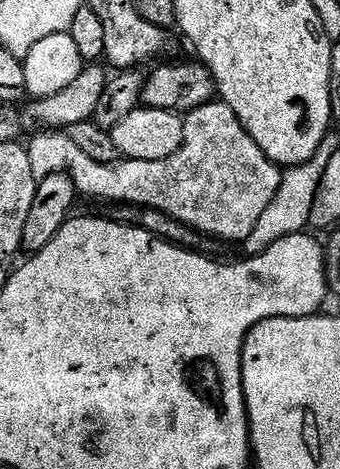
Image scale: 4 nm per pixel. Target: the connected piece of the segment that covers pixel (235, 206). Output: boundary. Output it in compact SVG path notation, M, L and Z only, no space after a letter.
M214 101L203 105L199 109L188 112L184 116L185 129L181 140L181 148L171 157L163 161L139 161L138 159L125 159L116 164L117 187L105 187L109 175L106 164L91 163L86 161L85 154L71 141L68 133L62 133L57 129L47 129L37 133L27 150L31 157L31 173L35 173L38 181L51 177L55 173L65 173L73 178L78 192L89 199L102 199L105 203L130 203L133 209L148 209L150 211L162 211L167 217L171 217L184 227L196 231L198 236L210 235L213 239L222 239L225 243L244 244L247 237L251 237L255 230L255 224L259 217L263 217L267 205L271 205L275 193L279 193L282 168L271 162L267 153L251 141L249 134L243 129L239 117L228 105L220 101Z

